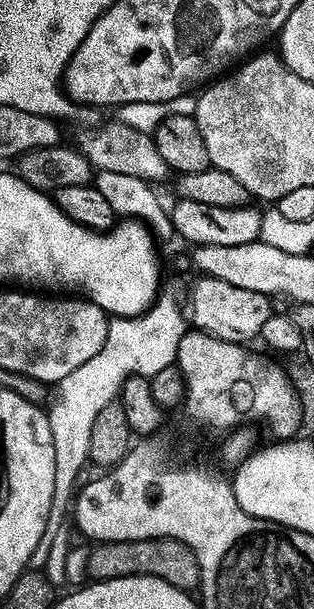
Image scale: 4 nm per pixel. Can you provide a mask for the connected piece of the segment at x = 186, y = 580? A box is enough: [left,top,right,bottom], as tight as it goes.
[87,539,199,593]

